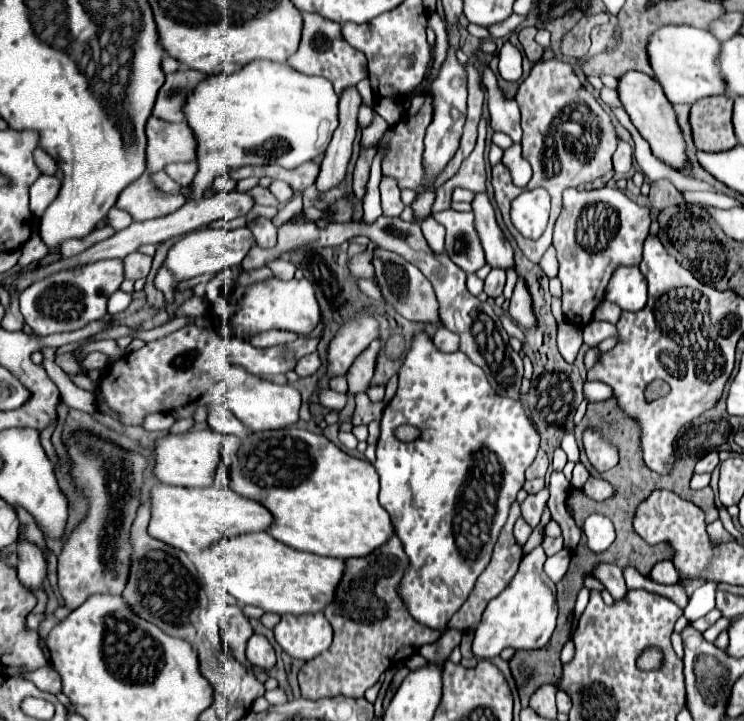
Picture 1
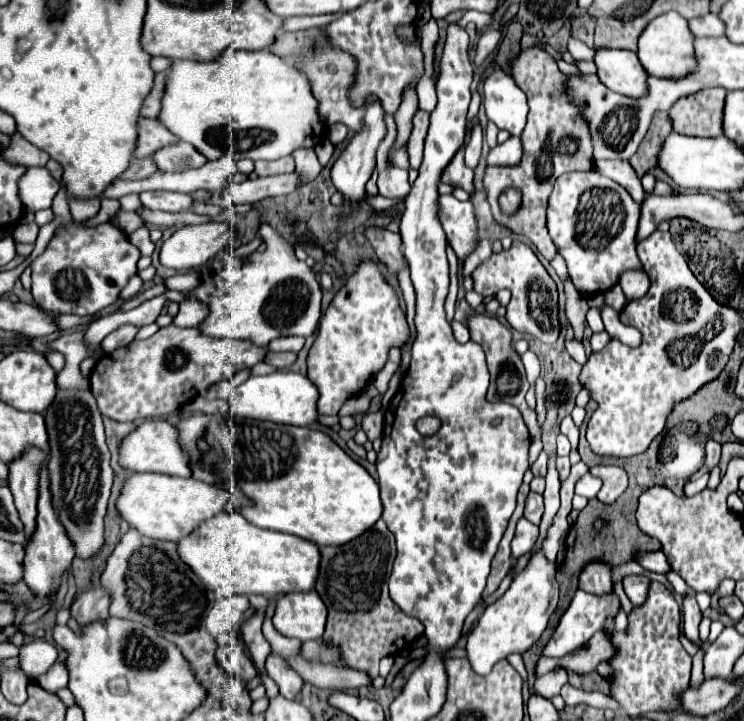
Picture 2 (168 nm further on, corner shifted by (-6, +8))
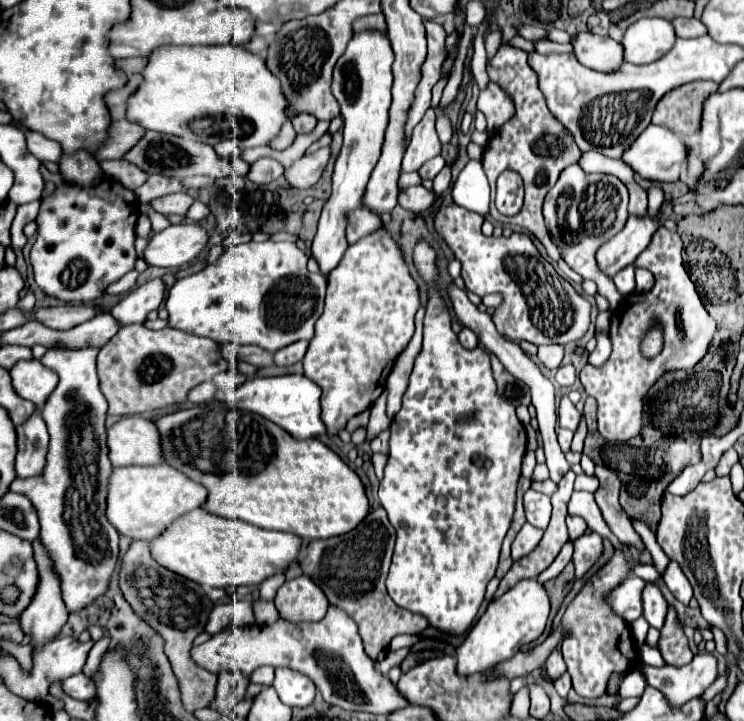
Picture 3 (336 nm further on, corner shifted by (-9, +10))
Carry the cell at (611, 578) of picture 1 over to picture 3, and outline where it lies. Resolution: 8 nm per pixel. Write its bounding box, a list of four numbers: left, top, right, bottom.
[644,584,668,630]

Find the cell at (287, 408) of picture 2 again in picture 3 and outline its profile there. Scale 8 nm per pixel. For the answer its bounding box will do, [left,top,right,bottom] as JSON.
[230,374,326,440]

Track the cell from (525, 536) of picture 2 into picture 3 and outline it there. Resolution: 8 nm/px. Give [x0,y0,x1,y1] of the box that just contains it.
[512,524,544,560]

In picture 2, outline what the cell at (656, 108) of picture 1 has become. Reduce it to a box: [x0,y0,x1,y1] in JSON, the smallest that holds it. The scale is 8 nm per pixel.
[595,50,647,98]

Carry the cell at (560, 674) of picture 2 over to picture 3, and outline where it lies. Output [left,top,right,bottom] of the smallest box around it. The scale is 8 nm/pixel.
[546,644,566,678]

